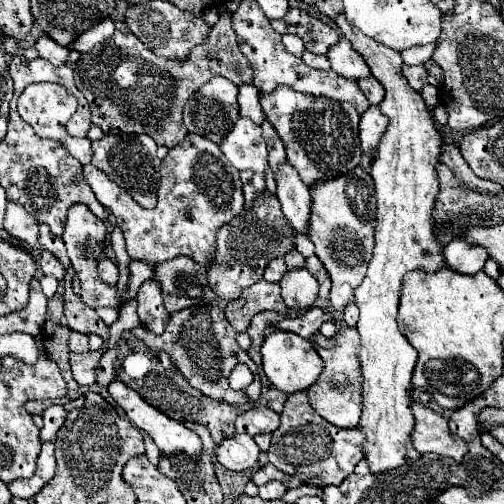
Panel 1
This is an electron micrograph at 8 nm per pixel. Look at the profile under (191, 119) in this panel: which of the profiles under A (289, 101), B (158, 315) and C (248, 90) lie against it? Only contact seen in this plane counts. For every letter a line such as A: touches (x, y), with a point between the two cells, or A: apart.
A: apart
B: apart
C: touches (238, 103)

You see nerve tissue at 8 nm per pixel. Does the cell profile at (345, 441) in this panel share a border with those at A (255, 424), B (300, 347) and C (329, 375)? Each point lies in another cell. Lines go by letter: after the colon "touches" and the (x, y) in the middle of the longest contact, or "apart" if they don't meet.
A: touches (278, 425)
B: touches (296, 391)
C: touches (323, 417)

